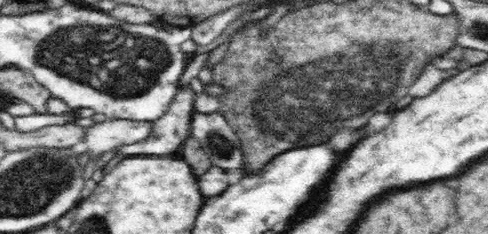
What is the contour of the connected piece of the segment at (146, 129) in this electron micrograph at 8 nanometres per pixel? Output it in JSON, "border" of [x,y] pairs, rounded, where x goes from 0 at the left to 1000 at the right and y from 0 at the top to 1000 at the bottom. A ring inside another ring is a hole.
{"border":[[[219,509],[174,547],[174,590],[154,632],[166,650],[207,667],[209,654],[297,598],[309,573],[309,521]]]}

